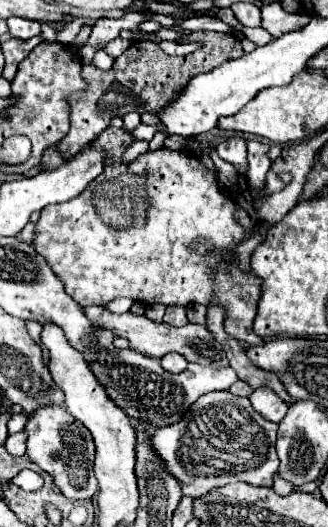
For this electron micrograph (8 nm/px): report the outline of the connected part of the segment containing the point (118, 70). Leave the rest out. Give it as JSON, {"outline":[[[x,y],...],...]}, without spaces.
{"outline":[[[198,31],[192,33],[194,41],[200,41],[202,47],[186,57],[166,55],[152,41],[132,41],[130,47],[114,61],[110,71],[100,71],[94,65],[82,67],[82,77],[86,79],[86,93],[70,97],[70,131],[58,143],[58,153],[64,159],[74,157],[84,145],[94,141],[118,115],[124,117],[130,111],[138,113],[154,113],[160,111],[172,97],[176,97],[182,87],[198,73],[212,71],[224,61],[238,59],[244,51],[240,41],[234,35],[214,33],[214,31]]]}

